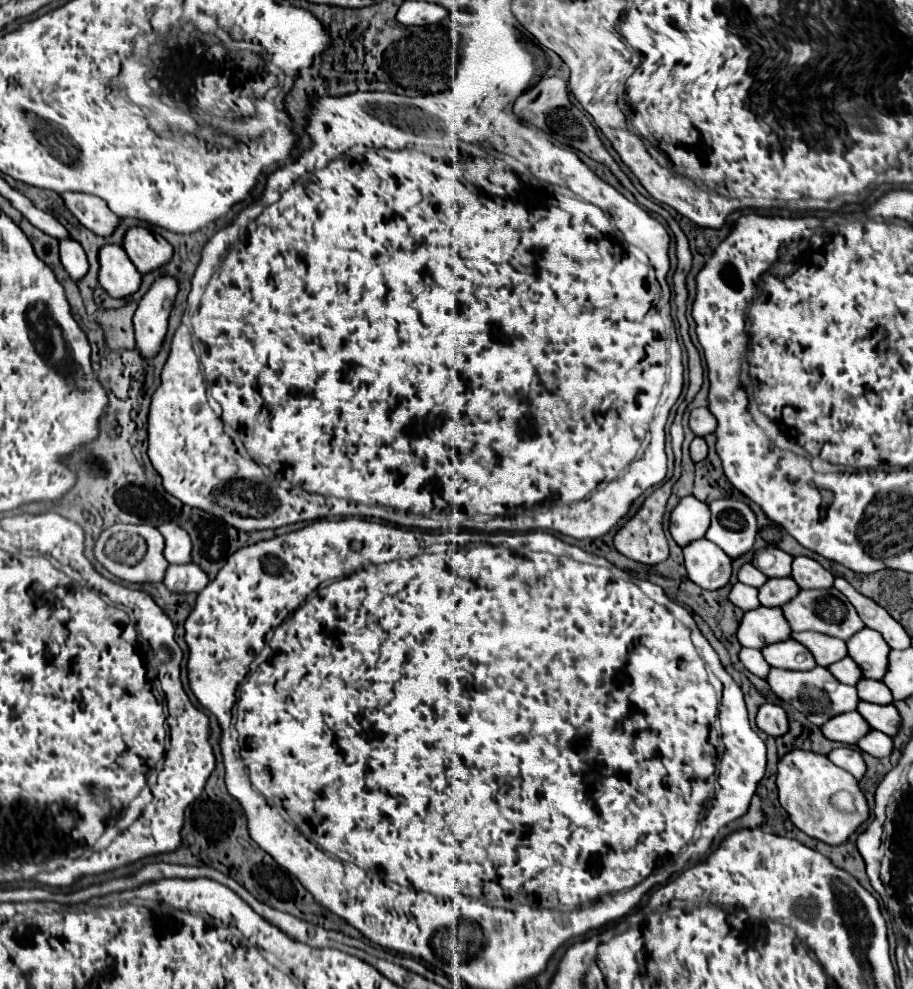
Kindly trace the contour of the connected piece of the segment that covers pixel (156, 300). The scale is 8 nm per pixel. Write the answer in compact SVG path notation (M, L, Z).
M159 276L145 296L133 316L137 350L143 358L153 358L161 350L161 342L167 332L167 318L173 308L175 296L179 292L179 280L173 276Z

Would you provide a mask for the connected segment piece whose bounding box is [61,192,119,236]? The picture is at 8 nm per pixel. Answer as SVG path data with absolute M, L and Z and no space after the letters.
M65 192L61 194L61 198L65 206L71 210L71 214L95 234L107 236L115 230L119 218L113 216L113 212L109 212L109 206L101 198L81 192L69 192L69 194Z

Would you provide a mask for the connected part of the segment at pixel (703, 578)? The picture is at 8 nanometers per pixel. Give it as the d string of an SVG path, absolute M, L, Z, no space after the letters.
M701 538L683 546L687 578L705 590L719 590L731 578L731 558L713 542Z

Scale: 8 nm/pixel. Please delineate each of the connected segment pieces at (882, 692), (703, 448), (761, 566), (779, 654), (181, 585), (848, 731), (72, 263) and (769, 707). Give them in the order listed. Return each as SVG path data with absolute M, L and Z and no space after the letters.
M861 678L855 688L857 688L857 694L859 694L859 700L863 700L863 702L867 698L885 698L885 700L869 700L871 704L891 704L893 702L893 696L883 682Z
M695 438L689 446L689 454L691 454L691 460L693 462L701 462L707 458L707 444L703 438Z
M775 546L755 550L755 556L751 560L751 564L769 578L791 576L791 562L793 562L793 556L785 554L783 550Z
M785 640L777 644L769 644L761 650L763 658L773 668L785 668L785 670L813 670L817 664L811 656L811 652L801 646L795 640Z
M169 564L163 584L179 594L201 592L209 584L209 578L197 564Z
M845 712L841 716L833 716L833 720L827 720L819 728L827 740L843 744L855 744L861 736L871 730L869 724L865 724L863 716L859 716L859 712Z
M59 240L59 256L61 256L61 264L63 268L67 270L67 274L77 282L81 280L87 270L89 270L89 264L87 264L87 258L85 258L85 252L81 248L79 242L75 240Z
M763 704L757 712L757 728L763 730L765 734L777 738L777 736L783 736L787 730L789 730L789 724L787 724L787 714L785 710L779 706L779 704Z

